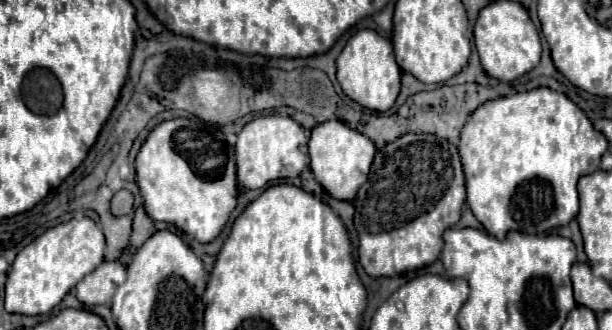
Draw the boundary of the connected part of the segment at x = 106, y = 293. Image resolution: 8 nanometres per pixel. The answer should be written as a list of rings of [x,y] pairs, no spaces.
[[[103,262],[97,266],[95,272],[85,276],[85,280],[81,280],[75,286],[75,296],[85,306],[97,306],[97,304],[111,306],[111,298],[117,286],[125,282],[125,274],[127,270],[123,264]]]

